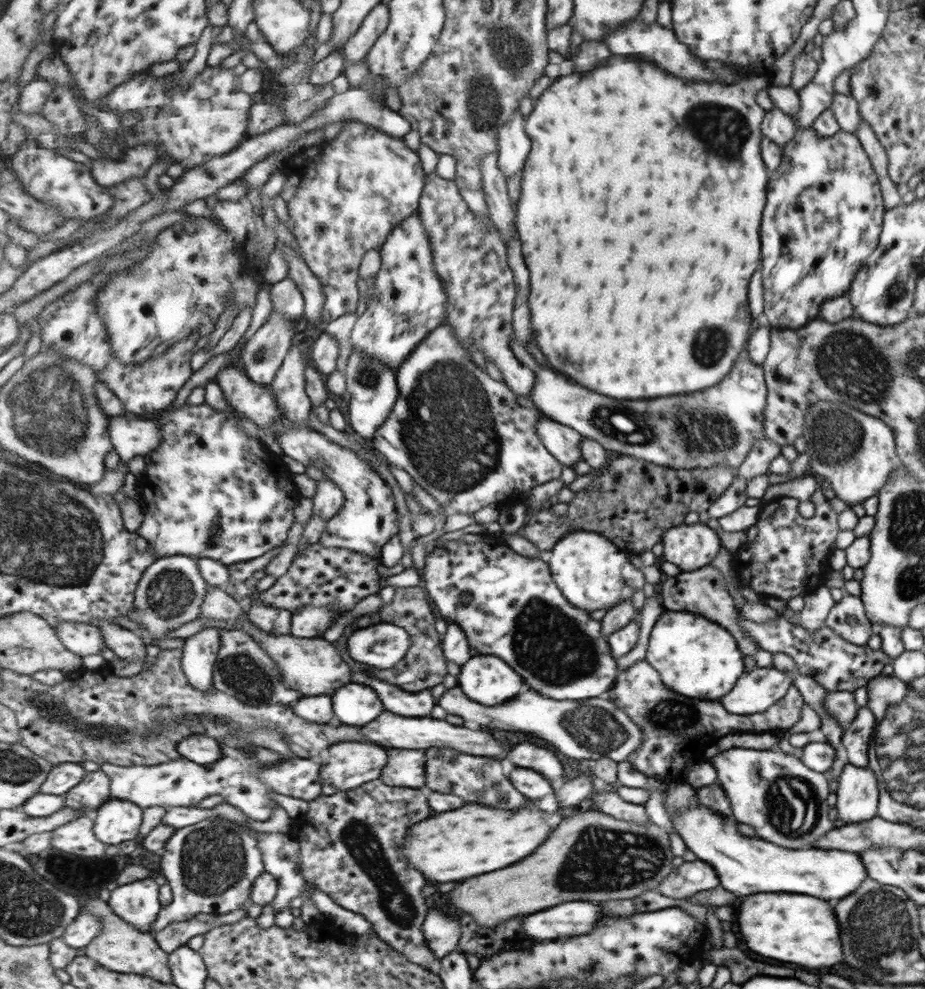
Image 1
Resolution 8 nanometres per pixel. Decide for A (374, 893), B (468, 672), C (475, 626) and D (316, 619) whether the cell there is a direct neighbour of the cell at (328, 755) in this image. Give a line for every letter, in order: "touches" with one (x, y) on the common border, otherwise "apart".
A: touches (359, 786)
B: apart
C: apart
D: apart

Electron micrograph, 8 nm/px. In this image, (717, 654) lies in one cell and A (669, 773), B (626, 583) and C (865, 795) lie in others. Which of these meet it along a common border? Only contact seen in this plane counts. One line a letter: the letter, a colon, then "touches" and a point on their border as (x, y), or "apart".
A: touches (675, 691)
B: apart
C: apart

